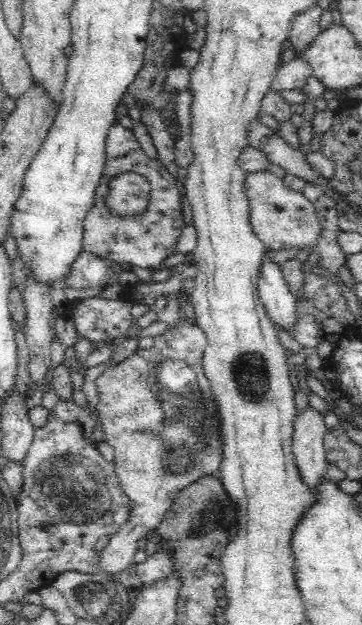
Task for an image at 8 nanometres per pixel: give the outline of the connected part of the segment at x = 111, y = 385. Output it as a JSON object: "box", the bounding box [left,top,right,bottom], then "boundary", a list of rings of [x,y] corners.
{"box":[95,288,223,575],"boundary":[[[182,288],[175,291],[175,294],[180,316],[176,325],[168,326],[164,332],[154,337],[150,348],[138,347],[124,363],[105,369],[95,380],[99,397],[96,408],[104,439],[115,450],[113,462],[116,474],[131,504],[129,521],[110,537],[107,546],[101,552],[102,572],[109,575],[118,575],[134,562],[137,541],[143,539],[147,531],[158,527],[181,489],[197,481],[199,477],[218,476],[219,463],[223,460],[221,420],[214,394],[211,393],[210,382],[204,373],[207,338],[195,320],[183,315],[183,309],[191,305],[190,295]]]}

